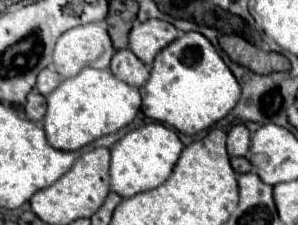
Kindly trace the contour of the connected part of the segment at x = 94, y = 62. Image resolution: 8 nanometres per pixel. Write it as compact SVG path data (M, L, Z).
M105 21L87 23L65 31L57 39L53 51L53 67L63 82L85 67L107 69L113 53L115 49L111 45Z

